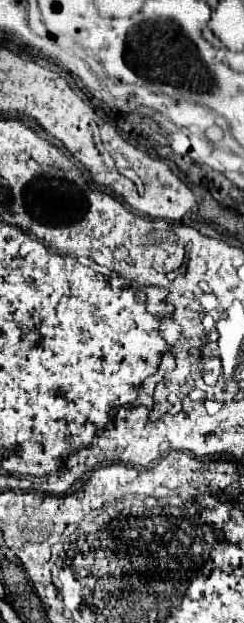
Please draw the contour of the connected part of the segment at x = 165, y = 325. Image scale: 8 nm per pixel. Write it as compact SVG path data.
M162 317L162 329L160 329L166 341L178 341L180 339L180 325L176 321L172 321L170 317Z

